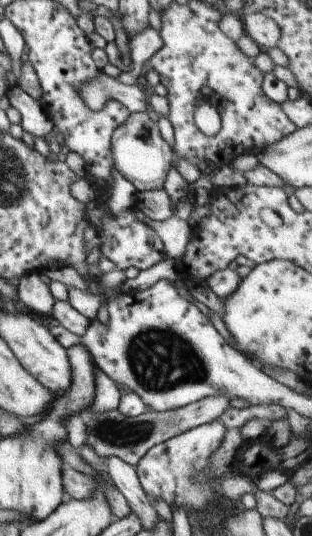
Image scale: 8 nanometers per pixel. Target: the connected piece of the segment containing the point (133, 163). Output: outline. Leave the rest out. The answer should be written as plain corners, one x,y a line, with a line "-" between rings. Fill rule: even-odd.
146,111
130,112
126,121
112,130
110,135
110,156
116,171
138,192
160,191
166,173
170,169
173,153
162,139
156,121
148,117

